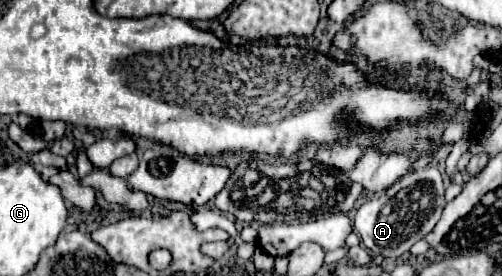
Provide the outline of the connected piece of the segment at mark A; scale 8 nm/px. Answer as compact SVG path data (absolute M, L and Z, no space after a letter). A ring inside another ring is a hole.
M436 167L416 169L402 179L398 179L392 187L382 191L378 197L366 201L354 217L354 231L360 241L374 253L390 259L402 257L410 247L424 239L440 221L440 215L446 207L444 199L444 181L442 173Z

